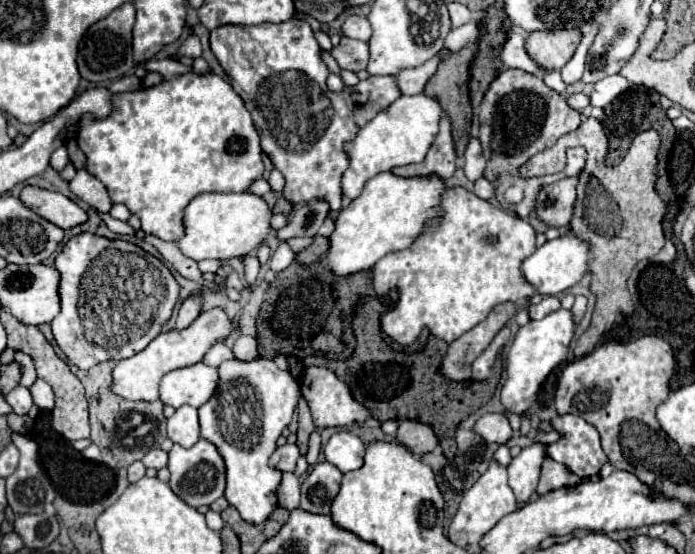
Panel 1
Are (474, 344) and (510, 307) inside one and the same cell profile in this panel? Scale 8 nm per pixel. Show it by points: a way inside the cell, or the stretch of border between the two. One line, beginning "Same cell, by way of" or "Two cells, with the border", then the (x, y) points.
Same cell, by way of (488, 330)

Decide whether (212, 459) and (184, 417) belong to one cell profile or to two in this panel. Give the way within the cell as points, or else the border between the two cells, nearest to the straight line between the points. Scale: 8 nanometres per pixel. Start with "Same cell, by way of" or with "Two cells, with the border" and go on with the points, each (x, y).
Two cells, with the border (175, 443), (184, 446), (184, 448), (191, 448), (198, 440), (201, 440), (201, 437)

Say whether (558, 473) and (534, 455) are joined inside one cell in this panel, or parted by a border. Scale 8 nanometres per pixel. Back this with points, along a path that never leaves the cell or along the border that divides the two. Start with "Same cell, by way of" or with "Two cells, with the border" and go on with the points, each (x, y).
Two cells, with the border (535, 496), (535, 491), (537, 490), (537, 485), (541, 476), (541, 467), (544, 463), (544, 460), (547, 457)

